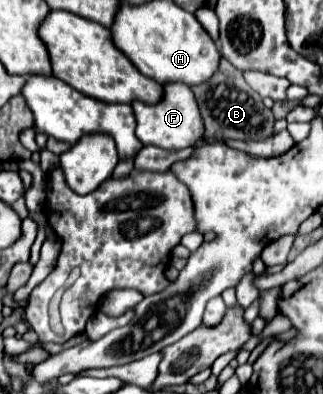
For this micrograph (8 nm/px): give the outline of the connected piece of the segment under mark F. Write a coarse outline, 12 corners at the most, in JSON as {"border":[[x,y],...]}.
{"border":[[183,83],[157,105],[133,101],[137,139],[165,151],[205,139],[197,99]]}

